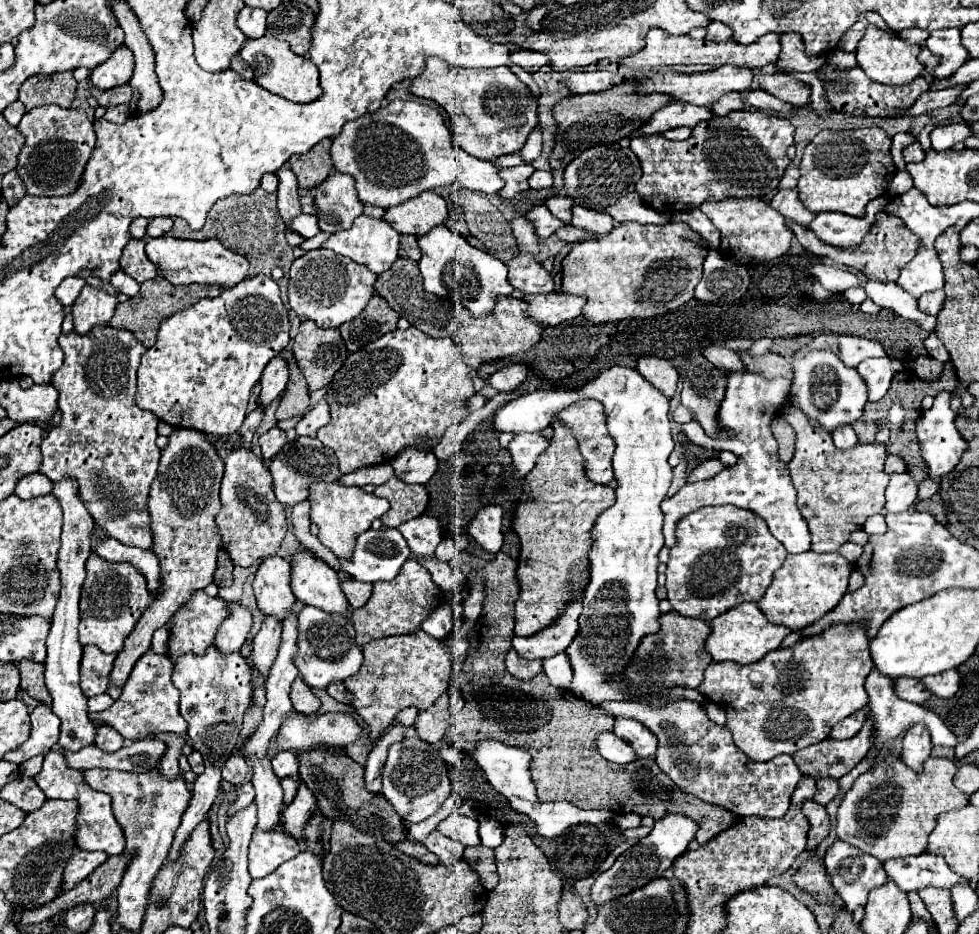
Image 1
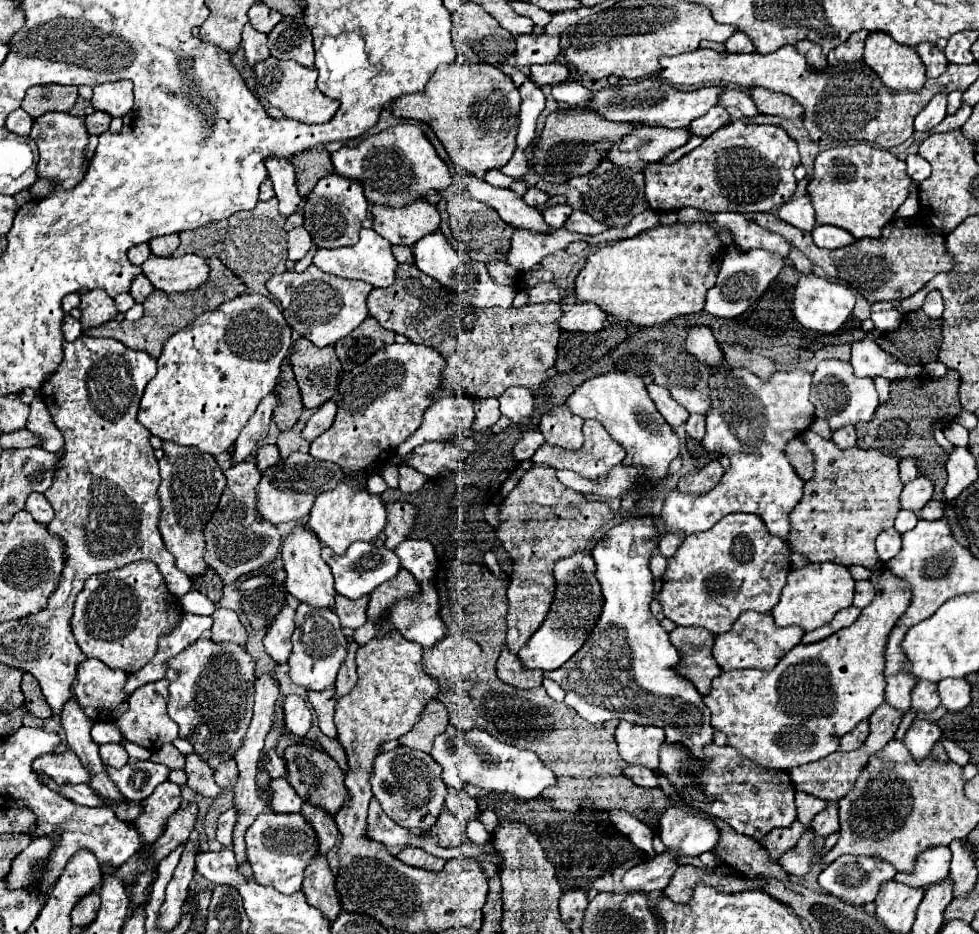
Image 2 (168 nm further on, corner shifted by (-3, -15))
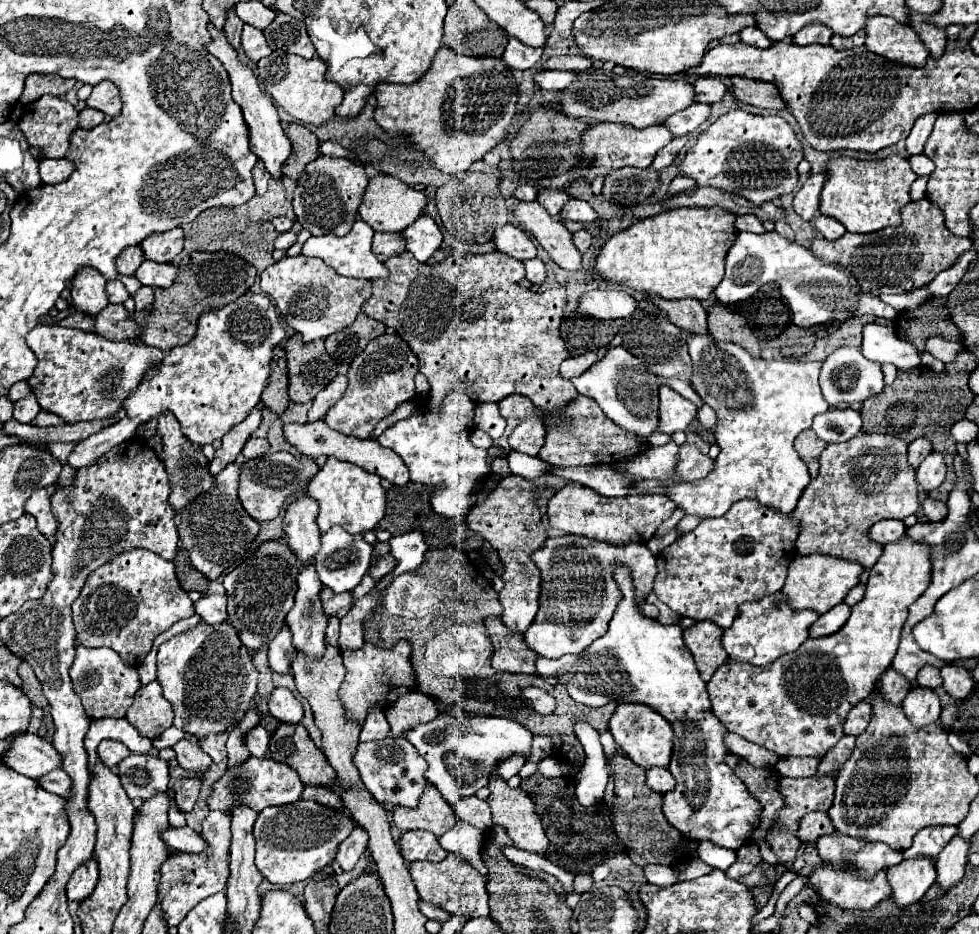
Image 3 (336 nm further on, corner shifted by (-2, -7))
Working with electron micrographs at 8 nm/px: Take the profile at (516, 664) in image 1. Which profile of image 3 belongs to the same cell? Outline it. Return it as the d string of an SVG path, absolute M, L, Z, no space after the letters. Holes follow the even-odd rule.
M487 618L487 630L495 648L493 668L497 672L519 672L535 674L537 654L527 648L521 634L513 634L501 622L501 618Z

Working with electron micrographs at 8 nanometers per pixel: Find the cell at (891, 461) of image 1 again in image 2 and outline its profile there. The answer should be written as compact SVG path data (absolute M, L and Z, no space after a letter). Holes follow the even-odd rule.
M912 458L900 460L900 480L904 484L908 484L914 478L918 478L918 464L916 464L916 460L912 460Z

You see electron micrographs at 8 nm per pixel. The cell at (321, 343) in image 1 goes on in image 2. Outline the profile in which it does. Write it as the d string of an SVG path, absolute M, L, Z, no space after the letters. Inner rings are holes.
M300 338L292 346L290 364L300 386L304 408L318 408L324 400L334 398L342 376L334 346L316 348L310 340Z

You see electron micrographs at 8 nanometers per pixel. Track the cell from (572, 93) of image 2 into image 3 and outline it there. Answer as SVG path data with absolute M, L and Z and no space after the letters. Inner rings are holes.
M543 70L543 72L535 74L535 82L539 84L539 88L551 90L551 92L559 92L559 90L563 90L563 88L569 88L573 80L575 80L575 72Z

